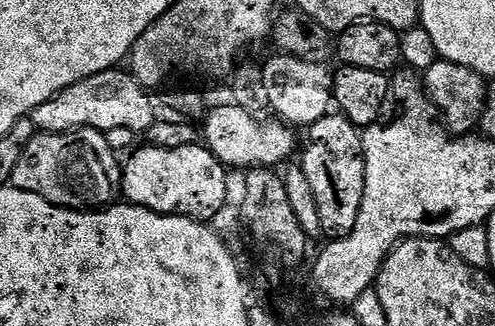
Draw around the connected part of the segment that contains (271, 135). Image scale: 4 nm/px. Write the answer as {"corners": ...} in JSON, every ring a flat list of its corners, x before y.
{"corners":[[235,104,218,106,215,110,213,107,201,123,201,141,206,149,214,154,216,160,222,162,222,165,231,171,249,172,255,168,278,168,276,166,280,165,281,162,284,162,283,164,289,163,291,161,291,159,289,160,290,153,294,150,295,131,281,120,273,120,274,122,261,121,264,121,261,117,250,114,244,108]]}

